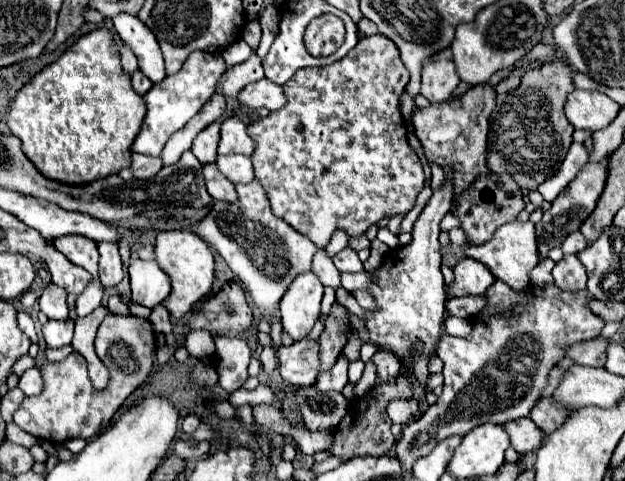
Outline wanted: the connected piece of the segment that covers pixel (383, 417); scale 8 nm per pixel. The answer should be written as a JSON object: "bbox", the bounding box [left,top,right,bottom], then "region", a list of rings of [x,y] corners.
{"bbox":[327,372,415,460],"region":[[[403,372],[395,378],[395,382],[377,380],[377,384],[365,396],[359,396],[349,404],[345,418],[333,430],[333,444],[327,448],[327,452],[331,456],[343,458],[343,460],[349,460],[353,456],[383,456],[383,454],[387,454],[391,450],[391,446],[395,444],[395,436],[391,434],[393,422],[389,420],[385,408],[391,400],[411,398],[413,394],[415,394],[415,390],[411,388],[411,380],[407,380],[407,376],[403,376]]]}

